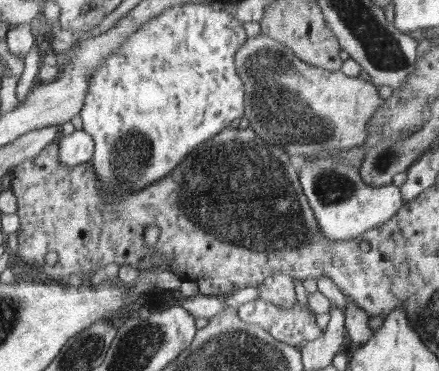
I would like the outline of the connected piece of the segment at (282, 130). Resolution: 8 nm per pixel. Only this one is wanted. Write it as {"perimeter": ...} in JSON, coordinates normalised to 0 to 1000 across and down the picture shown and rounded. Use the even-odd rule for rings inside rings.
{"perimeter":[[[595,89],[565,102],[535,148],[544,205],[560,232],[560,307],[574,350],[620,391],[638,394],[663,418],[704,423],[749,404],[800,404],[838,391],[843,337],[879,278],[863,256],[863,229],[820,205],[795,208],[779,189],[754,189],[708,175],[645,113]]]}

